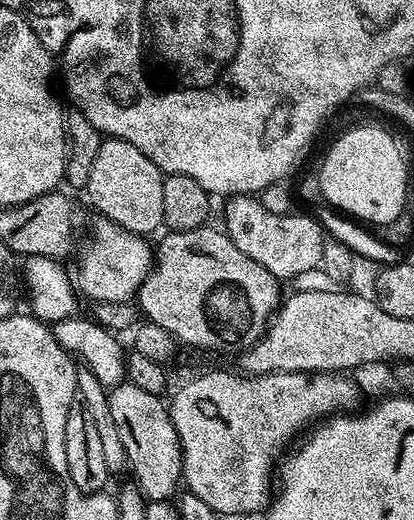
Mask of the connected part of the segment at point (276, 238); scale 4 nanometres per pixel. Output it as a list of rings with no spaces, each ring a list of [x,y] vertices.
[[[240,195],[226,202],[223,217],[227,220],[225,232],[234,245],[249,259],[261,263],[265,271],[280,279],[293,279],[301,275],[301,271],[313,271],[324,264],[323,239],[325,232],[314,216],[302,217],[298,211],[285,215],[267,213],[259,202],[258,196]]]

